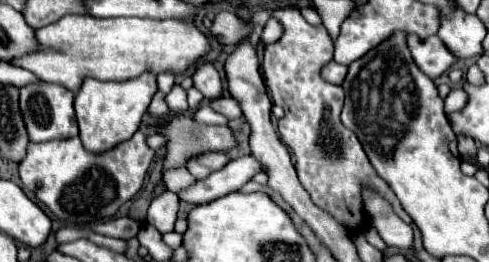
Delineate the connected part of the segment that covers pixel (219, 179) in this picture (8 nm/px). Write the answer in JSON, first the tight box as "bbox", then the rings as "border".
{"bbox":[178,155,262,205],"border":[[[252,155],[232,159],[228,165],[210,173],[206,179],[194,181],[190,187],[178,191],[178,197],[180,197],[180,201],[194,203],[194,205],[210,203],[214,199],[220,199],[220,197],[232,193],[232,191],[238,191],[260,169],[262,169],[260,163]]]}

